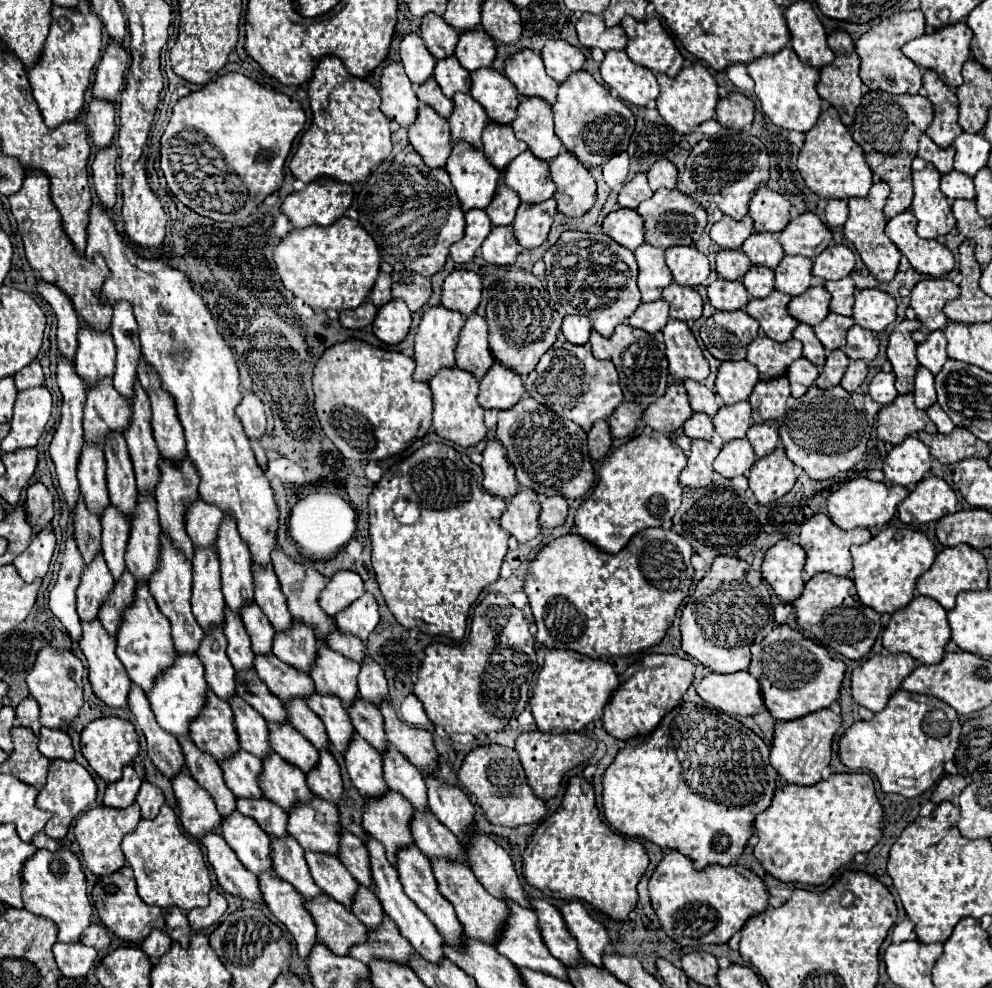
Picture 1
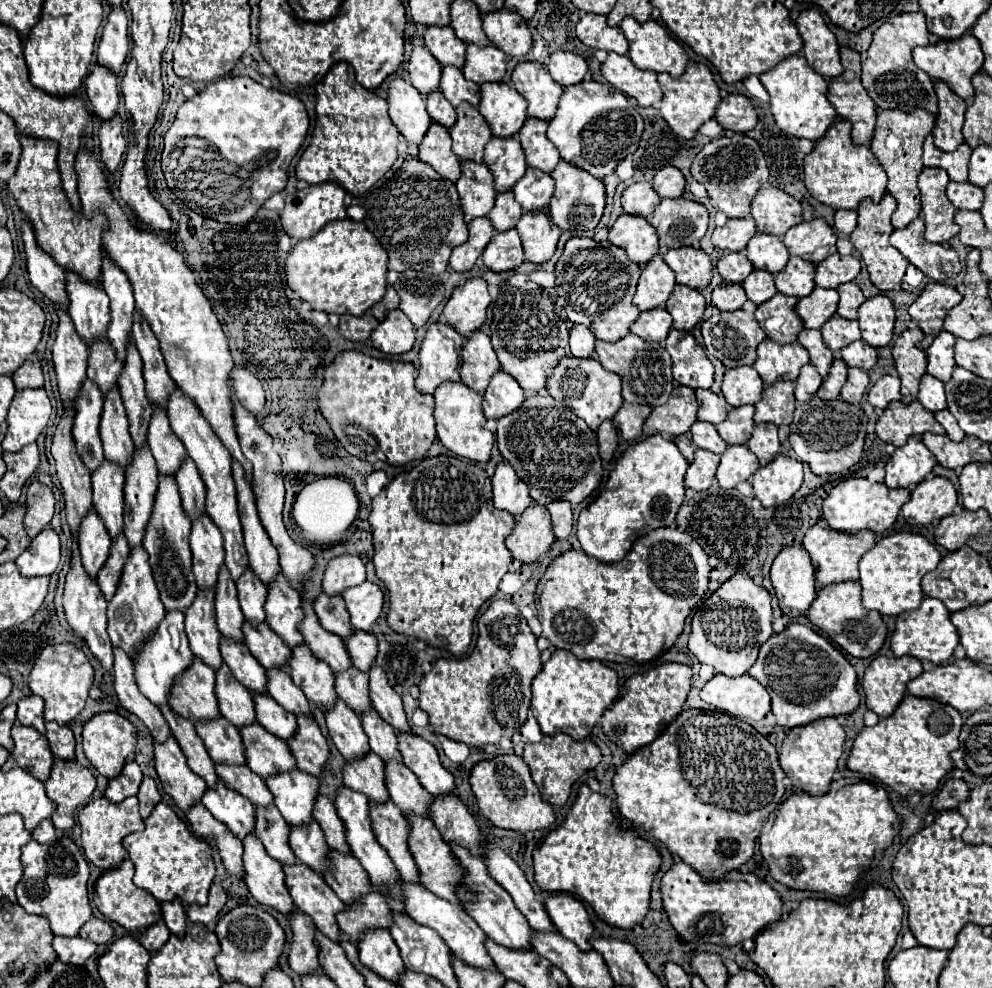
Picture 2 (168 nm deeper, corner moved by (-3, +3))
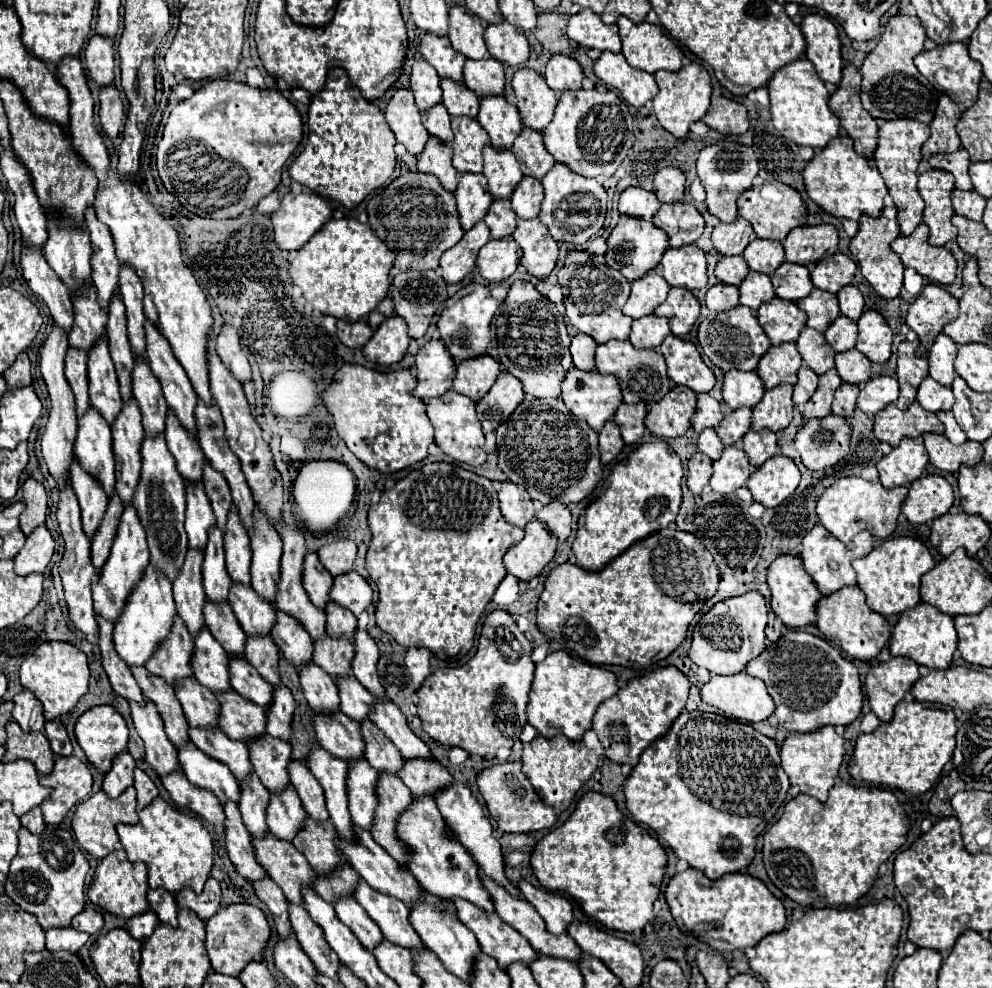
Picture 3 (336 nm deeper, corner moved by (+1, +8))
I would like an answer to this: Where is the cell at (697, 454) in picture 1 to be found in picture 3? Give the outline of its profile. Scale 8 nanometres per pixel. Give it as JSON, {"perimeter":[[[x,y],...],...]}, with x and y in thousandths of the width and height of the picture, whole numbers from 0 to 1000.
{"perimeter":[[[701,459],[697,465],[695,465],[695,471],[693,471],[693,493],[697,499],[705,501],[709,497],[709,493],[715,489],[717,481],[719,481],[719,475],[717,475],[717,465],[709,459]]]}

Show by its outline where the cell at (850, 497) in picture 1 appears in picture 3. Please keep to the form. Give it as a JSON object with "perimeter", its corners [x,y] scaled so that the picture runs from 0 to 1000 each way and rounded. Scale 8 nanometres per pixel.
{"perimeter":[[[848,483],[838,493],[832,495],[824,507],[824,523],[828,531],[846,548],[856,550],[864,539],[876,537],[882,546],[894,546],[904,533],[904,523],[908,519],[908,509],[914,503],[912,493],[892,495],[886,487],[872,487],[868,483]]]}

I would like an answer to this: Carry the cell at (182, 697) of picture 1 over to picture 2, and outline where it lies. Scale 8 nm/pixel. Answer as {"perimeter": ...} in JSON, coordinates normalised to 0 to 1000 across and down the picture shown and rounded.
{"perimeter":[[[168,619],[166,628],[160,632],[154,648],[148,650],[148,654],[140,660],[140,666],[136,668],[136,686],[142,702],[156,713],[158,717],[170,715],[170,702],[176,694],[178,684],[182,684],[189,676],[193,676],[197,668],[197,662],[193,660],[184,636],[184,619]]]}

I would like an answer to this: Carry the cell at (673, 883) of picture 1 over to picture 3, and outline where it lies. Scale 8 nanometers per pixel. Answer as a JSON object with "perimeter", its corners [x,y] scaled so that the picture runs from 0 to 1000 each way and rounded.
{"perimeter":[[[693,880],[674,892],[670,908],[684,940],[717,956],[721,963],[761,959],[771,946],[789,942],[793,934],[789,914],[777,906],[769,892],[753,884],[735,884],[717,892],[707,882]]]}

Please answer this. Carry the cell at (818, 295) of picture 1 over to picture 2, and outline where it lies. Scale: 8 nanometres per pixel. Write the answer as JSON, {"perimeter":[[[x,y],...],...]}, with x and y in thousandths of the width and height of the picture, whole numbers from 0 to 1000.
{"perimeter":[[[826,289],[820,291],[820,296],[814,302],[807,302],[801,310],[801,316],[809,324],[811,332],[828,332],[844,314],[844,294],[830,294]]]}

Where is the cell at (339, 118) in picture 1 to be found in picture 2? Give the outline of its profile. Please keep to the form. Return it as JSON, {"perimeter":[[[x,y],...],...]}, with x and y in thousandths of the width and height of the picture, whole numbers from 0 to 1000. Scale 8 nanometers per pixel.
{"perimeter":[[[340,63],[320,85],[320,121],[314,146],[305,154],[297,176],[309,186],[338,184],[350,194],[368,196],[400,162],[400,130],[390,115],[390,101],[358,81],[354,65]]]}

